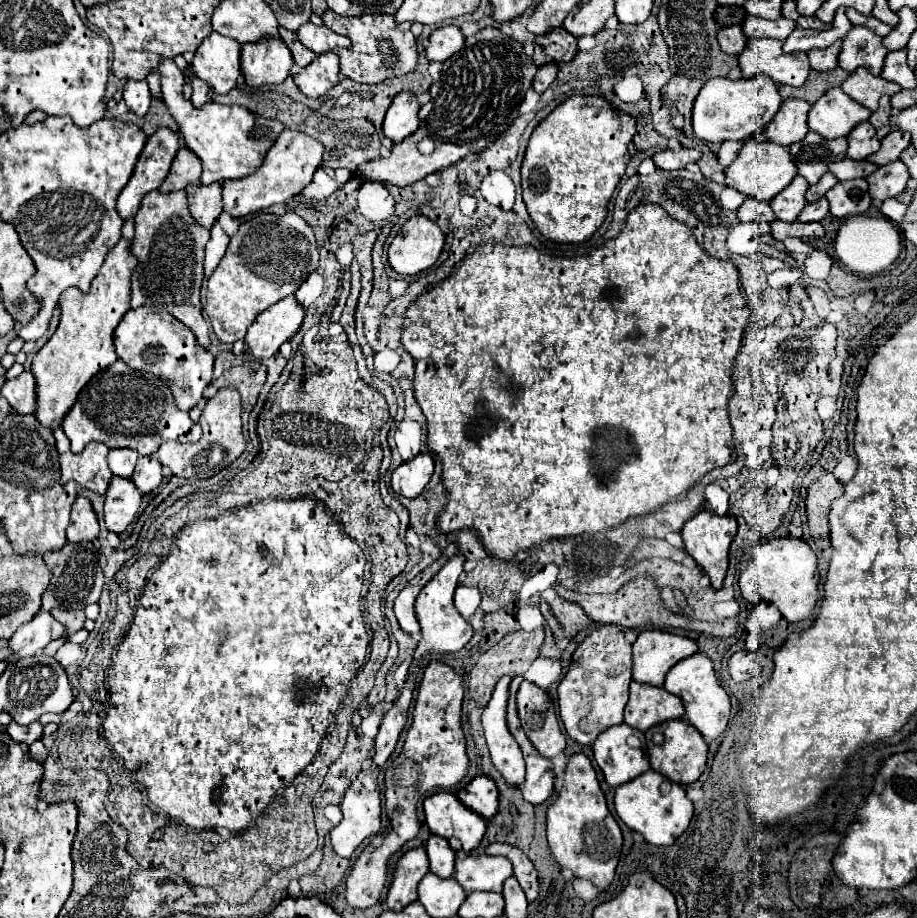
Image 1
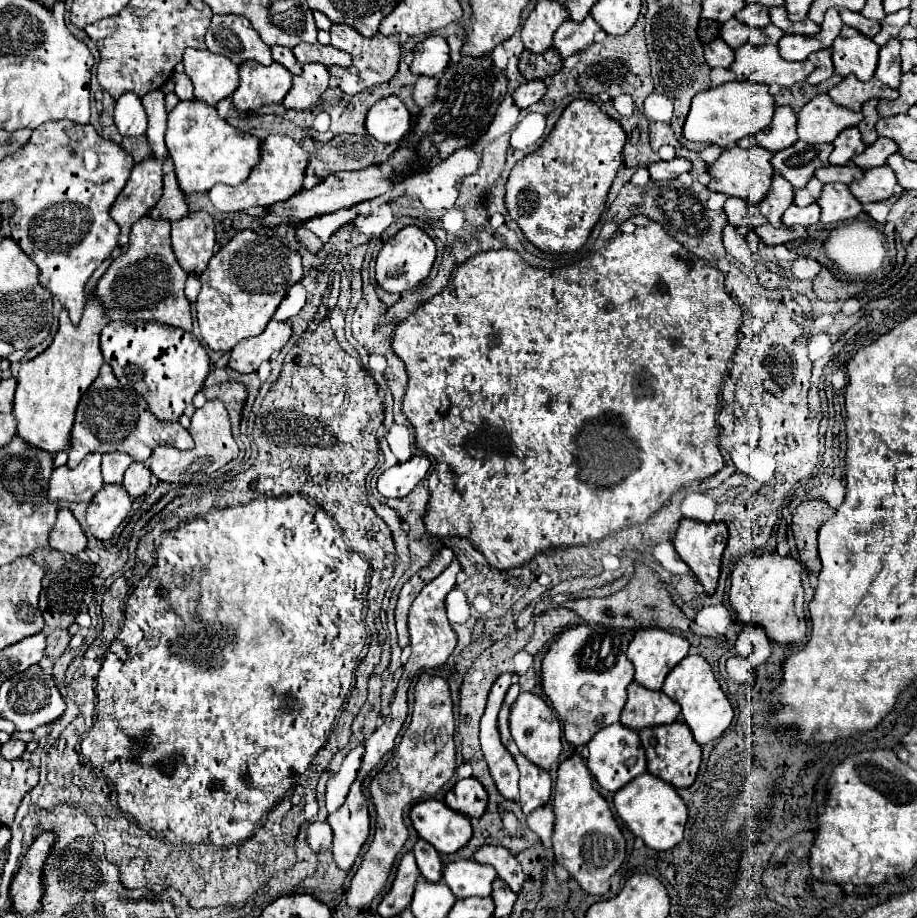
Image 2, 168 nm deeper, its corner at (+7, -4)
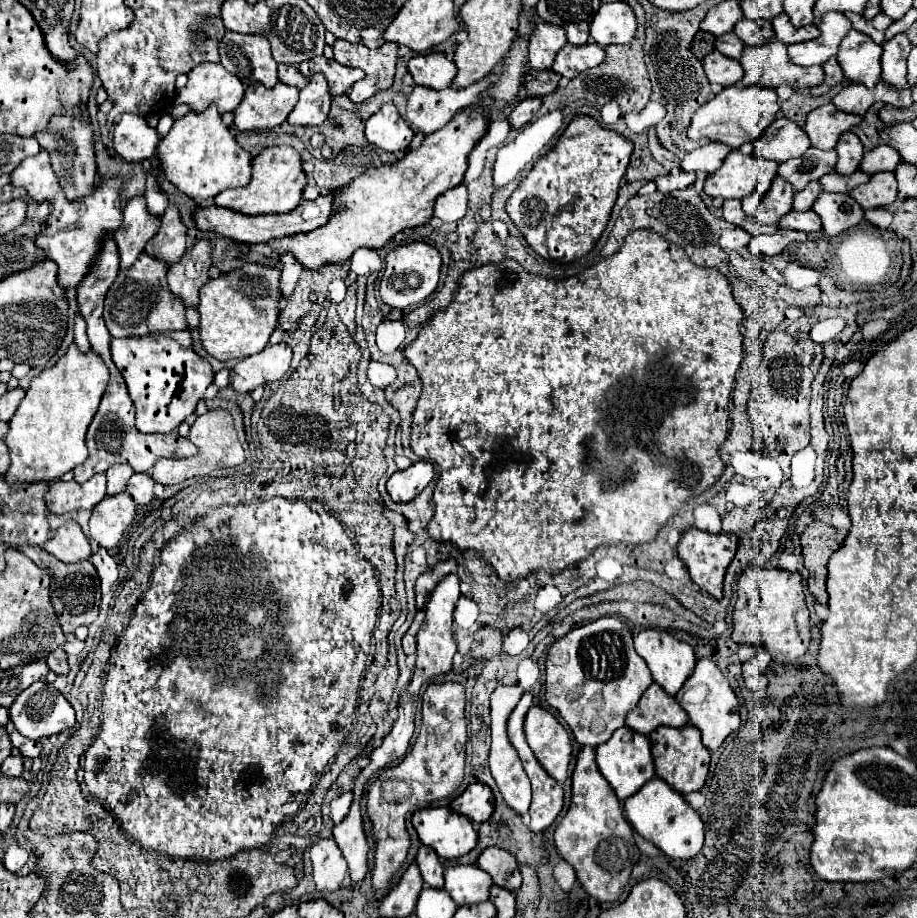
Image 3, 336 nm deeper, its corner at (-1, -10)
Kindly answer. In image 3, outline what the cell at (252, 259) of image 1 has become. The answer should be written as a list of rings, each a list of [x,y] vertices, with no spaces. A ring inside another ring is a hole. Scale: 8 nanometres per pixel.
[[[243,262],[241,268],[211,278],[201,288],[201,342],[217,360],[241,360],[257,354],[269,342],[279,320],[279,276],[281,270],[259,262]]]

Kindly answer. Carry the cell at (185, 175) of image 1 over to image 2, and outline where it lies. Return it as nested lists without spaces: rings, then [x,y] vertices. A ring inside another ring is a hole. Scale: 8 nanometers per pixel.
[[[167,172],[163,178],[163,196],[157,202],[157,206],[149,212],[153,220],[181,220],[187,216],[187,204],[185,204],[185,194],[179,190],[175,172]]]

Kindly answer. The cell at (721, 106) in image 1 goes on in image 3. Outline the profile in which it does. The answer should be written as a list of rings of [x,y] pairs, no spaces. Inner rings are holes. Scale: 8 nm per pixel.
[[[729,86],[723,88],[713,100],[705,102],[693,116],[687,136],[691,140],[711,140],[723,142],[729,148],[739,148],[745,142],[757,140],[765,128],[775,120],[779,112],[779,100],[773,88],[759,88],[759,86]]]

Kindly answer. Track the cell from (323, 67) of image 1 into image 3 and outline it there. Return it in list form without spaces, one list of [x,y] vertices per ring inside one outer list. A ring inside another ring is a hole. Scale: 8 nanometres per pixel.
[[[313,74],[309,84],[301,90],[299,102],[295,104],[293,112],[289,114],[287,122],[301,124],[301,126],[317,126],[325,122],[331,106],[331,94],[329,84],[325,76]]]

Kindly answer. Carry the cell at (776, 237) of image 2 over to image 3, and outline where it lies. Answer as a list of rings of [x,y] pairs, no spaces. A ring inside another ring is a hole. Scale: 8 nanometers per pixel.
[[[783,230],[771,234],[771,236],[755,236],[753,242],[753,254],[763,254],[763,256],[777,256],[783,252],[787,246],[787,236]]]

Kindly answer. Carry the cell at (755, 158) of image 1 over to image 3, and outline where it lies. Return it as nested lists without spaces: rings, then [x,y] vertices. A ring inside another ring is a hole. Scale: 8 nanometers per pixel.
[[[731,150],[725,158],[723,166],[705,180],[705,194],[711,198],[745,198],[757,189],[764,195],[773,178],[777,176],[777,162],[763,160],[753,156],[745,156],[739,150]]]

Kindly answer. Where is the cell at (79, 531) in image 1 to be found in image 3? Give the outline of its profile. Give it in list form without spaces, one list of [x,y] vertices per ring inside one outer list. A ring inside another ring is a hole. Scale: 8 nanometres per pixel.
[[[67,520],[43,546],[49,554],[59,558],[61,562],[79,562],[91,556],[89,540],[85,538],[81,526],[75,520]]]

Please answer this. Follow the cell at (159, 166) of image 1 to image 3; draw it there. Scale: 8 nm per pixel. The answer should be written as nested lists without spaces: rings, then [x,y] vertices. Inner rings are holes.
[[[145,196],[131,198],[123,210],[123,216],[123,226],[117,232],[115,242],[121,250],[121,270],[127,270],[143,252],[147,240],[157,234],[161,216],[155,216],[147,210]]]

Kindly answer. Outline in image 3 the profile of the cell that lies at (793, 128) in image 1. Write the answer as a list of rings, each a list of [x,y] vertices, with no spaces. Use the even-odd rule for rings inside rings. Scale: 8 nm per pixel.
[[[777,118],[761,138],[755,140],[755,154],[781,164],[791,158],[799,158],[809,146],[811,144],[803,128],[797,128],[789,118]]]

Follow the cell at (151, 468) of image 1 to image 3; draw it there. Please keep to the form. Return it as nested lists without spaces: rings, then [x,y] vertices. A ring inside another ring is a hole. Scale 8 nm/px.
[[[133,474],[129,478],[129,486],[127,486],[127,492],[133,496],[133,500],[143,506],[143,504],[149,504],[151,498],[153,498],[153,486],[155,486],[155,480],[149,476],[149,474]]]

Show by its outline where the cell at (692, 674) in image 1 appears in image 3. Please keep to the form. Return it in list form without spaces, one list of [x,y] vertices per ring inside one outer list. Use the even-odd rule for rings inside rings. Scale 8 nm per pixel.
[[[707,658],[697,660],[693,674],[685,680],[683,688],[675,694],[675,698],[683,706],[683,710],[689,714],[691,724],[701,730],[703,744],[709,750],[717,750],[725,742],[725,738],[731,732],[735,732],[741,724],[741,720],[739,720],[739,700],[733,692],[733,688],[729,686],[727,678],[721,674],[717,664],[707,660]]]

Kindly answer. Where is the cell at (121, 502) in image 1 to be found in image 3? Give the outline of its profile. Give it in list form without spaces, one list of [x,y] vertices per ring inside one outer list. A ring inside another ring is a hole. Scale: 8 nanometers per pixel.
[[[127,492],[103,498],[91,512],[91,538],[107,550],[115,548],[127,526],[133,522],[135,510],[137,504],[133,502],[133,498],[129,498]]]

